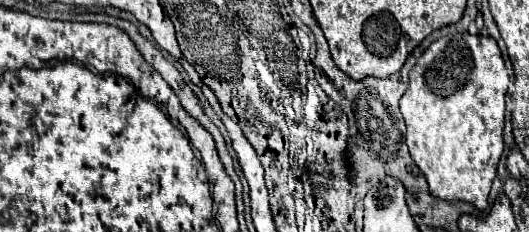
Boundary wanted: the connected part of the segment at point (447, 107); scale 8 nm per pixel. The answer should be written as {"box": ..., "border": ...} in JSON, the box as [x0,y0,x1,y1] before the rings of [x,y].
{"box":[400,34,508,210],"border":[[[450,34],[430,44],[430,48],[418,58],[416,66],[410,70],[408,88],[400,100],[400,110],[406,120],[406,144],[410,156],[420,172],[426,176],[430,194],[446,202],[470,202],[478,210],[488,204],[488,194],[496,168],[504,150],[502,130],[504,130],[504,110],[506,110],[506,90],[508,72],[504,66],[502,52],[494,38],[484,34]]]}

